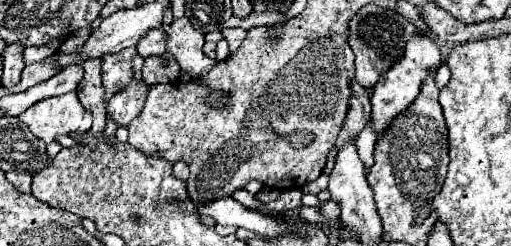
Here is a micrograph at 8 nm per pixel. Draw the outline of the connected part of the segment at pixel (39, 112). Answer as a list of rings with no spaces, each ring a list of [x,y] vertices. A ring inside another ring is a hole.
[[[69,92],[59,98],[49,98],[33,104],[23,114],[17,116],[23,124],[29,126],[29,132],[43,140],[45,144],[53,142],[59,134],[87,132],[91,130],[91,112],[87,112],[75,92]]]

